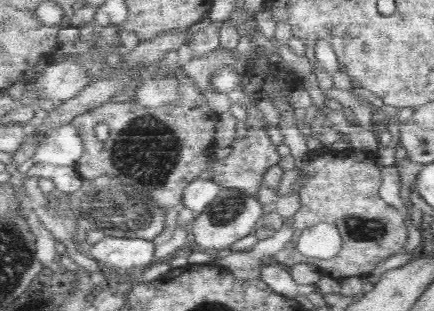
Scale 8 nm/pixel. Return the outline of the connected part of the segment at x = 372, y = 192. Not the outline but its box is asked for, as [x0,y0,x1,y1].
[274,149,407,280]

